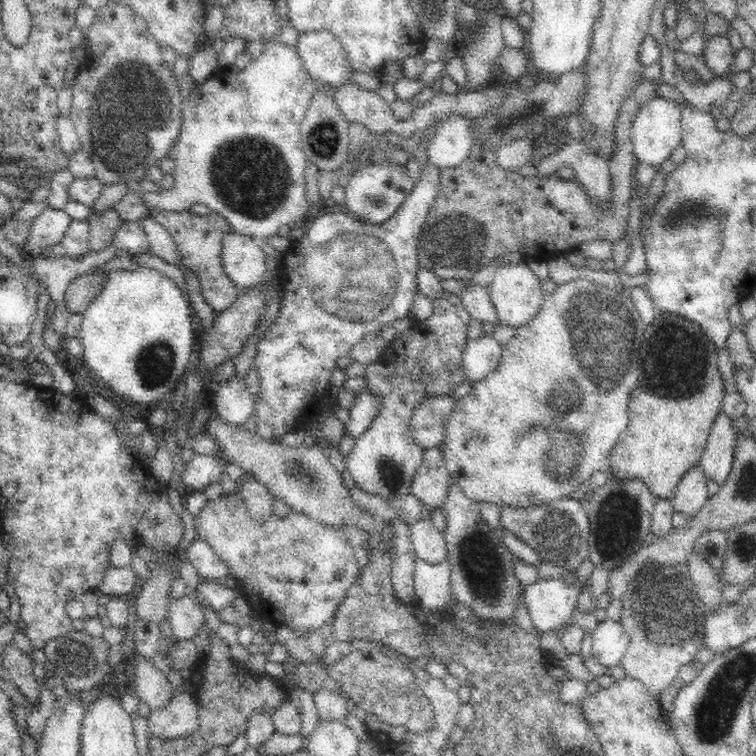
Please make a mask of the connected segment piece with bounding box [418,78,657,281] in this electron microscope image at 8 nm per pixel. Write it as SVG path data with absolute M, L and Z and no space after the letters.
M644 78L622 104L616 126L618 148L614 160L609 163L614 199L610 216L601 216L601 212L589 204L575 180L566 183L554 174L523 177L519 172L500 166L495 151L473 146L460 166L439 174L438 192L418 242L421 268L432 271L441 281L464 280L473 278L478 269L488 266L494 258L506 252L528 252L536 258L544 258L546 254L554 257L571 252L588 241L606 239L616 242L624 237L638 164L630 142L630 129L644 102L657 96L656 85Z

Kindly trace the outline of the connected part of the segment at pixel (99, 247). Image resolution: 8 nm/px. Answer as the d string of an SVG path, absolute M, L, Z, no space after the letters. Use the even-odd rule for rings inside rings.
M115 210L104 212L102 216L93 216L90 213L87 220L90 223L89 245L88 250L80 256L81 258L94 252L102 252L102 250L113 246L114 236L116 236L122 222Z

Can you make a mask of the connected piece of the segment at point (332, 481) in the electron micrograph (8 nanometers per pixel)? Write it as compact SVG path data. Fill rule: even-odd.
M219 414L208 416L202 424L201 432L214 438L222 451L234 458L244 470L252 471L270 494L288 503L292 511L328 526L342 528L340 525L343 522L356 524L358 528L369 532L370 536L379 534L382 524L386 523L384 520L374 520L351 502L348 496L349 490L344 487L342 478L336 473L329 458L324 457L324 453L320 453L316 446L286 448L248 429L237 430L233 426L224 424Z

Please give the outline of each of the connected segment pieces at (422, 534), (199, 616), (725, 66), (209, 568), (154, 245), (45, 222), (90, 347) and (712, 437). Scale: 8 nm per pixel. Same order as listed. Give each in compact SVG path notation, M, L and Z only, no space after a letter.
M422 517L411 524L411 544L422 561L434 564L447 558L445 536L432 525L430 517Z
M188 594L183 600L170 600L168 605L167 622L170 623L171 631L183 641L192 640L206 630L206 616L203 609L193 603Z
M716 36L710 42L706 42L702 54L705 64L714 72L716 78L724 79L730 76L736 50L730 45L727 36Z
M196 538L188 547L187 560L196 567L198 577L206 577L214 581L232 580L235 577L230 565L216 554L210 544L200 538Z
M148 214L137 220L140 228L147 234L149 250L168 264L178 262L177 252L169 232Z
M46 208L36 215L22 246L29 258L36 259L43 255L44 250L61 244L70 221L71 218L63 210Z
M140 267L139 271L110 271L108 272L106 286L104 286L102 294L83 312L82 329L78 337L84 345L84 356L82 356L82 360L86 364L86 369L92 375L92 378L96 378L104 388L108 388L110 392L122 399L121 405L131 404L134 408L139 408L140 406L148 406L149 408L152 404L156 404L158 400L164 400L167 394L173 393L179 382L186 377L188 360L190 360L190 356L195 350L194 332L192 332L194 326L195 320L193 312L190 305L186 303L182 292L172 280L168 279L165 275L163 276L160 271L146 267Z
M718 414L701 457L700 467L705 476L712 478L720 487L728 480L737 454L738 434L734 432L734 426L727 414Z

